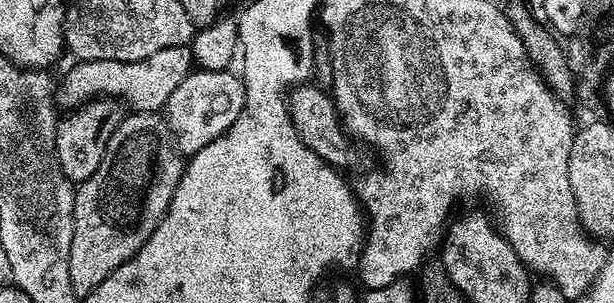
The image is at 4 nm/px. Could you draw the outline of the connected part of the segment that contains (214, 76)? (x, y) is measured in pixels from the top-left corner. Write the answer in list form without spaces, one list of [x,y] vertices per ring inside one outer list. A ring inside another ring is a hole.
[[[193,70],[170,93],[170,101],[166,108],[166,122],[169,131],[172,132],[172,141],[176,145],[181,156],[190,157],[198,153],[210,141],[222,137],[234,121],[238,121],[238,115],[244,108],[244,81],[239,74],[232,75],[227,71],[201,71]]]

